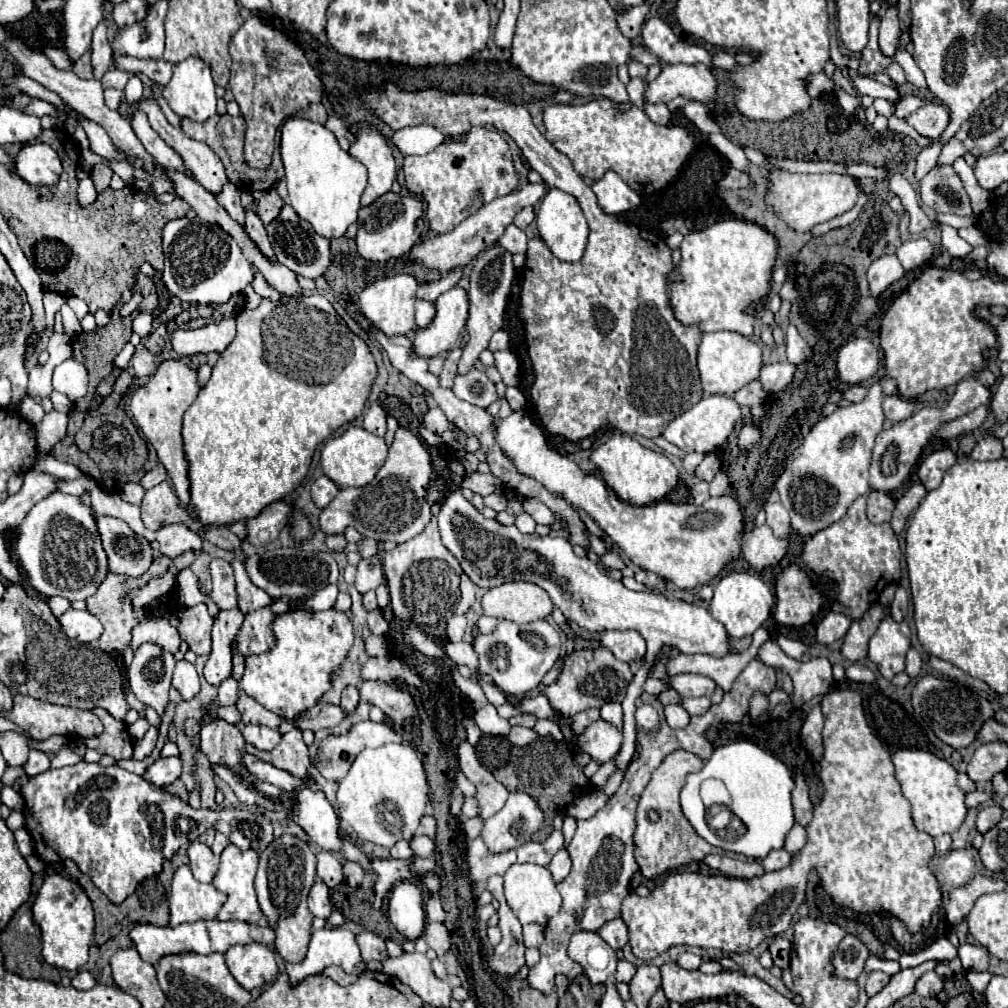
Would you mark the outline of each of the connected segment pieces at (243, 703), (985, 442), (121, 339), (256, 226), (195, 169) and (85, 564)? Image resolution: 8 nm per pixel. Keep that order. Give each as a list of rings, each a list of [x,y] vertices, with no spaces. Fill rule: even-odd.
[[[240,696],[240,712],[242,712],[242,720],[250,722],[250,724],[264,724],[268,726],[272,720],[272,712],[268,712],[264,706],[260,706],[256,700],[252,700],[250,696]]]
[[[988,436],[988,438],[982,438],[982,440],[974,446],[970,458],[972,458],[972,460],[996,460],[996,458],[1002,456],[1002,450],[1004,450],[1004,448],[1002,448],[1002,442],[1000,442],[998,438]]]
[[[118,310],[112,312],[112,320],[108,326],[104,328],[98,328],[94,333],[80,334],[78,338],[74,338],[74,344],[78,344],[78,350],[74,350],[74,360],[82,362],[88,370],[88,392],[84,398],[76,400],[74,402],[74,408],[80,410],[80,412],[88,412],[90,410],[90,402],[92,402],[92,396],[94,396],[94,390],[96,386],[100,384],[102,378],[106,378],[112,370],[114,370],[114,358],[118,356],[118,352],[124,348],[126,342],[130,342],[130,334],[132,334],[132,320],[134,316],[128,316],[128,318],[120,318]]]
[[[248,210],[248,214],[246,214],[246,232],[248,232],[248,236],[252,238],[252,242],[256,244],[256,248],[268,258],[268,260],[276,260],[276,256],[274,256],[274,252],[272,252],[272,246],[270,246],[270,242],[268,242],[268,236],[266,236],[266,230],[264,230],[264,226],[262,226],[262,222],[260,222],[260,218],[256,216],[256,212],[254,210]]]
[[[150,98],[150,100],[140,100],[140,102],[134,102],[134,104],[126,104],[126,102],[122,102],[118,110],[120,110],[124,116],[126,116],[126,114],[130,116],[130,114],[134,114],[136,110],[142,110],[142,112],[148,116],[152,128],[160,134],[160,138],[162,138],[162,140],[164,140],[164,142],[166,142],[174,152],[178,152],[178,154],[182,156],[182,160],[184,160],[184,168],[192,174],[192,178],[198,180],[198,182],[200,182],[208,192],[212,192],[212,194],[220,194],[220,192],[222,192],[222,186],[228,182],[228,178],[226,178],[226,174],[224,174],[224,166],[222,166],[220,158],[218,158],[218,156],[216,156],[216,154],[214,154],[206,144],[196,142],[196,140],[184,136],[184,132],[182,132],[180,128],[170,126],[154,98]]]
[[[52,492],[28,512],[20,524],[16,554],[26,570],[30,584],[46,598],[64,596],[68,600],[86,600],[108,574],[106,552],[96,532],[94,510],[82,504],[80,496]]]

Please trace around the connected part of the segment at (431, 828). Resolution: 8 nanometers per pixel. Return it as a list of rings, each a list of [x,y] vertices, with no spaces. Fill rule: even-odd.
[[[424,816],[420,820],[420,826],[418,826],[416,834],[418,836],[430,836],[430,838],[434,838],[434,834],[436,834],[436,820],[432,816]]]

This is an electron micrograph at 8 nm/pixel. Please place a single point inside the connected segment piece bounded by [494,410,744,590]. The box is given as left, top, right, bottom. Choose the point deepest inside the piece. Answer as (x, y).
(688, 544)

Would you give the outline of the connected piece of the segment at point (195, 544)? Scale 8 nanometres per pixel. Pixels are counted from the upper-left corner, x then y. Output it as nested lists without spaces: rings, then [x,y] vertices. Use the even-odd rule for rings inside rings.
[[[182,524],[164,526],[150,534],[150,538],[156,538],[160,542],[160,552],[168,558],[176,558],[186,550],[202,550],[202,538]]]

